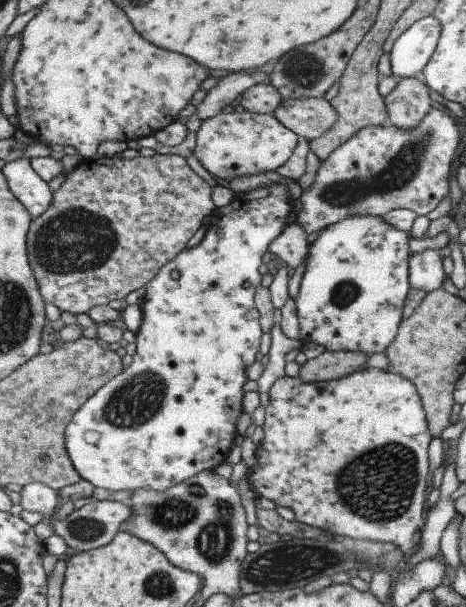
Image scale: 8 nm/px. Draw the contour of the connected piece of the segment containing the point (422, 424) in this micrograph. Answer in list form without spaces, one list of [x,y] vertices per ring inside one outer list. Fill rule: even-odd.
[[[367,367],[339,379],[321,381],[321,383],[303,383],[303,379],[297,376],[285,376],[269,389],[268,395],[269,401],[264,407],[261,425],[264,430],[264,439],[257,447],[256,464],[250,470],[251,486],[256,496],[270,499],[278,509],[280,507],[290,509],[295,520],[312,528],[329,532],[332,535],[342,535],[344,538],[393,543],[395,547],[399,547],[401,553],[413,555],[417,541],[419,541],[417,535],[423,525],[421,515],[423,515],[424,491],[429,471],[427,447],[431,441],[429,431],[427,431],[425,412],[415,386],[399,374]]]

